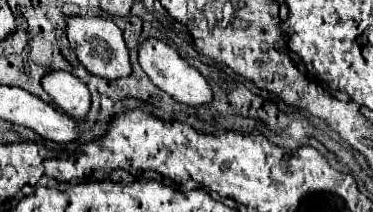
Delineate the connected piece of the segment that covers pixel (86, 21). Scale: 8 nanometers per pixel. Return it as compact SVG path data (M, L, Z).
M66 16L66 32L72 50L76 52L78 60L84 64L84 68L96 76L114 80L120 76L130 74L130 60L128 60L128 48L124 44L120 28L110 18L88 18L88 16Z

